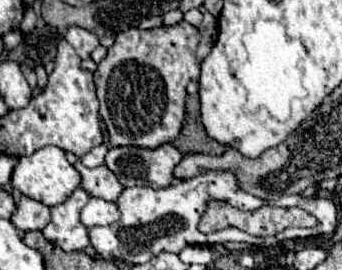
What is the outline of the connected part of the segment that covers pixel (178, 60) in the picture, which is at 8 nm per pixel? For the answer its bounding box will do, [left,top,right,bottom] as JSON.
[93,21,199,149]

